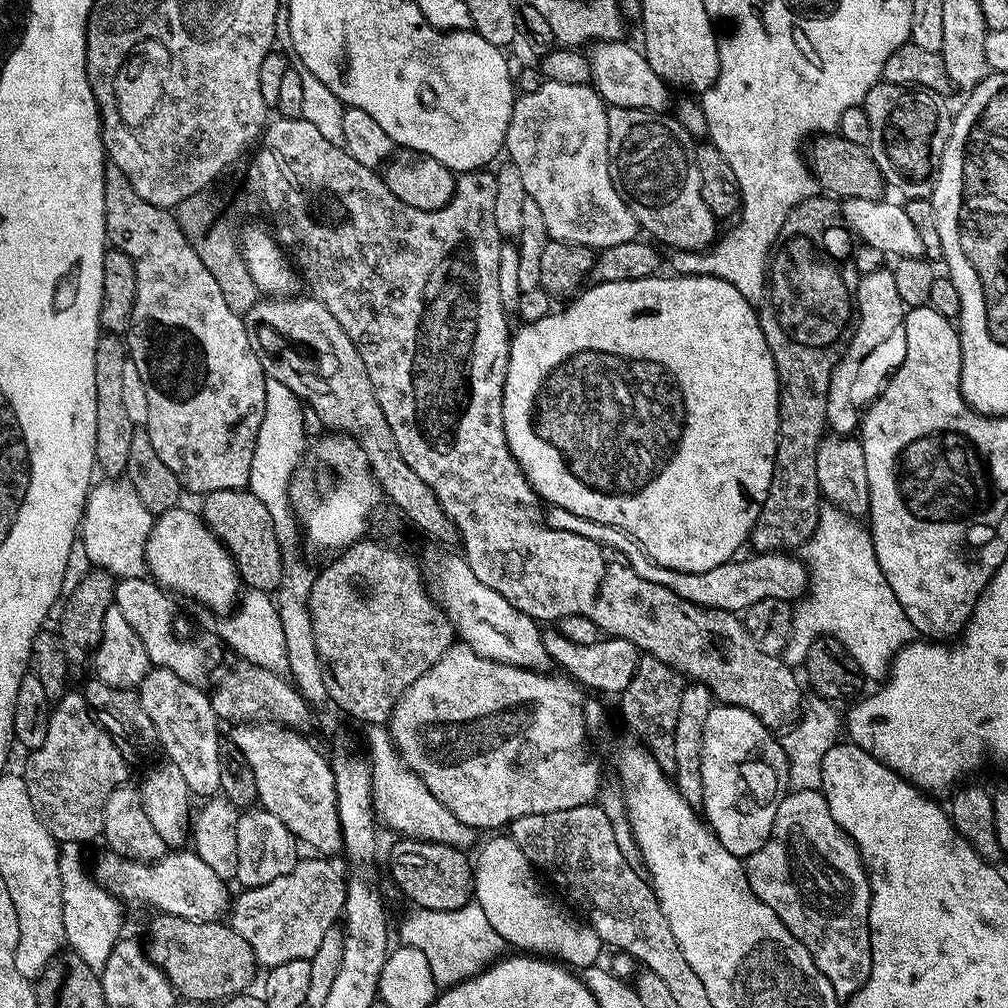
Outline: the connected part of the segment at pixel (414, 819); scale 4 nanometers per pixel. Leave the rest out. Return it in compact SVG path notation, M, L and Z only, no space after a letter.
M376 726L371 729L371 732L372 806L375 809L375 815L378 817L379 823L381 825L389 824L394 831L400 832L396 834L404 838L433 840L439 844L454 846L461 850L471 849L471 844L474 843L473 845L475 845L477 843L477 829L458 822L458 818L454 818L454 814L450 814L450 810L446 810L446 806L442 806L442 802L438 802L438 798L434 798L434 794L430 794L430 790L426 790L422 778L418 778L418 774L414 774L405 766L404 760L399 752L396 751L395 744L392 743L392 734L388 731L387 727Z

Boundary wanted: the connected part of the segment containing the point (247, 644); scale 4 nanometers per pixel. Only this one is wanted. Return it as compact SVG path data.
M247 587L239 604L216 620L217 634L236 652L235 655L270 671L281 674L289 671L286 636L282 629L279 607L271 593Z

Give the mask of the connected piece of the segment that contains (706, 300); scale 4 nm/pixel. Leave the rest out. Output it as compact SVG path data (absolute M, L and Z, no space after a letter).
M657 274L638 278L634 282L606 282L605 284L592 284L585 287L571 301L572 304L565 312L553 311L540 321L521 323L520 329L511 337L516 341L516 348L508 354L508 369L504 379L504 393L502 394L502 422L506 432L506 442L510 454L518 462L518 466L524 471L529 485L540 497L545 505L570 510L570 514L578 514L578 518L590 518L594 522L602 522L606 526L614 526L620 532L627 532L640 543L642 550L654 562L666 566L670 570L682 570L683 572L705 572L714 570L714 566L722 566L737 555L736 552L743 544L749 543L752 535L752 527L762 510L762 502L766 502L766 490L770 490L770 478L774 474L774 454L778 442L778 418L780 417L780 383L778 382L778 370L774 366L774 358L770 354L770 346L766 346L766 334L762 334L759 311L734 286L730 286L728 280L719 280L710 274L675 274L676 276L664 276Z

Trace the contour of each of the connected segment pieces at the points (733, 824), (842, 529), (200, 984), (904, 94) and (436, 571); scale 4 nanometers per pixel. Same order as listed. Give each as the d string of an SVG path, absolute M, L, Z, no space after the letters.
M713 706L710 718L706 718L706 734L702 734L702 816L718 840L730 850L730 854L741 858L757 852L770 838L778 806L790 791L784 745L772 736L775 736L773 729L750 714L750 710L742 710L738 706Z
M831 506L821 507L818 526L814 526L812 537L798 549L798 556L808 570L808 591L795 605L792 613L792 637L782 654L784 663L789 666L803 665L806 658L804 648L810 650L810 646L819 636L833 636L835 640L842 642L842 646L846 646L846 650L850 650L854 662L862 666L864 677L869 681L883 681L889 675L893 658L907 644L913 643L917 630L910 618L906 618L902 602L894 598L894 590L890 590L890 582L886 582L878 566L871 531L857 517L848 516Z
M163 914L153 915L148 928L146 954L164 971L177 997L185 1001L219 1002L245 991L258 976L258 965L250 942L227 922L191 920Z
M883 82L866 94L862 105L866 118L870 118L870 142L866 147L883 174L885 185L897 188L901 197L931 197L954 119L944 99L935 92Z
M463 555L444 556L441 560L434 561L432 576L430 572L430 588L440 607L452 619L455 635L463 643L469 644L475 652L482 654L482 658L490 658L494 662L533 670L544 670L549 667L550 661L544 645L541 625L520 610L515 609L506 598L502 598L502 594L498 594L497 591L481 582Z

